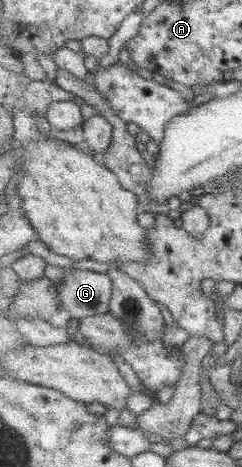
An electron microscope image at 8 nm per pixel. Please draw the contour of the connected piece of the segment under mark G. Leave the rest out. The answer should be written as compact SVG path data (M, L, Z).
M66 270L66 278L55 283L60 301L71 316L79 320L108 313L114 290L112 278L92 270Z

